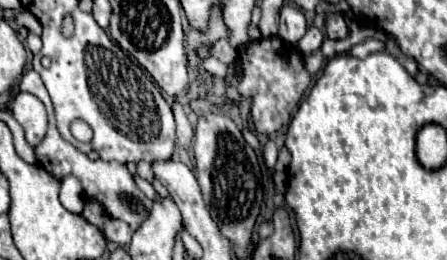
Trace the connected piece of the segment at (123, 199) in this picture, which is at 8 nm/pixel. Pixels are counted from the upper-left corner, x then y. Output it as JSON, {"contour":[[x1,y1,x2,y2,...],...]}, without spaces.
{"contour":[[29,69,29,71,23,73,19,87,23,87,23,91,39,97,39,99,43,101,45,109,47,109,47,115,49,115,47,135,45,135,43,143,35,147,35,155,37,155,39,165,41,165,45,171,49,171,53,177,57,177,57,179,63,179,65,175,75,175,75,177,81,181,85,193,87,193,89,197,93,197,93,199,99,199,99,201,103,203,105,211,107,211,111,217,125,221,133,231,137,231,137,229,141,227,141,223,149,217,151,207,153,207,153,201,147,199,147,197,141,193,141,189,135,185,135,181,133,181,131,173,127,171,127,167,121,165,121,163,117,163,117,161,103,161,103,159,91,161,85,153,77,151,71,143,67,143,67,141,59,135,59,131,57,131,57,127,55,127,55,115,53,115,51,99,49,99,47,89,45,89,45,85,43,85,43,81,41,81,41,77,39,77,39,73,37,73,35,69]]}

